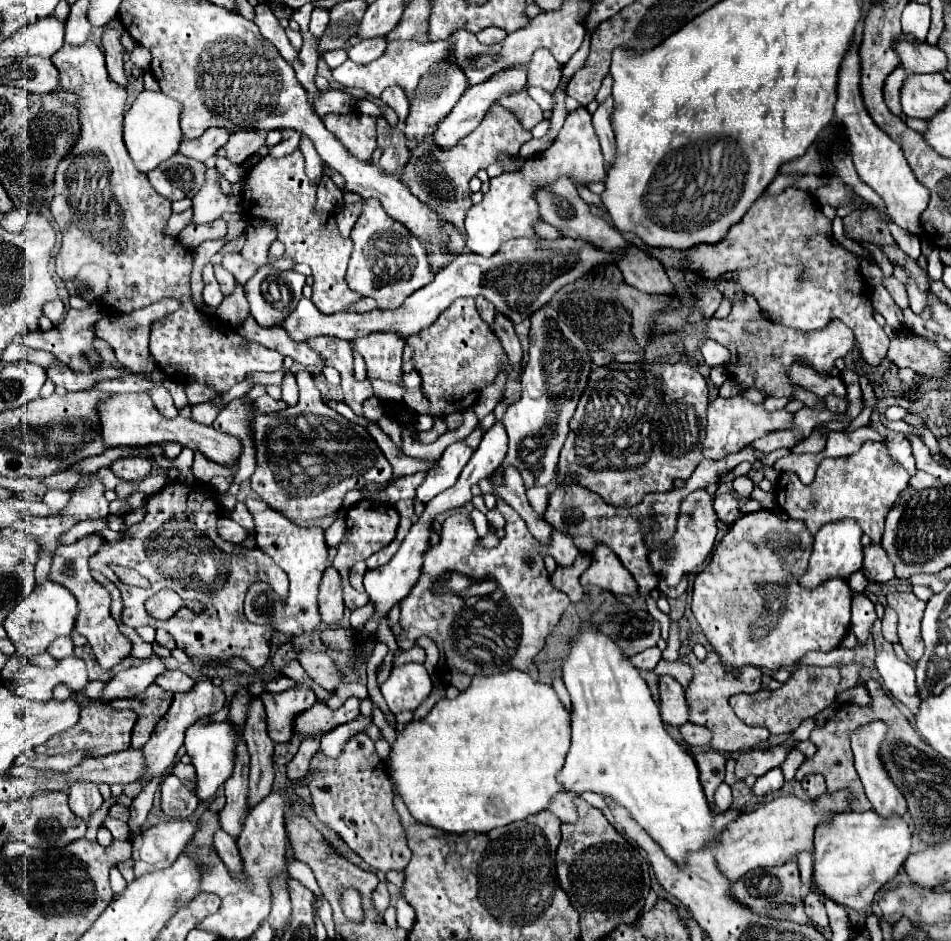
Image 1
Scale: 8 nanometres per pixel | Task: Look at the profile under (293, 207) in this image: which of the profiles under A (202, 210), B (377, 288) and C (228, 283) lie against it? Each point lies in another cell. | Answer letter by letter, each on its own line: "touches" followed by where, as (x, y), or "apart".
A: touches (241, 204)
B: touches (346, 271)
C: apart

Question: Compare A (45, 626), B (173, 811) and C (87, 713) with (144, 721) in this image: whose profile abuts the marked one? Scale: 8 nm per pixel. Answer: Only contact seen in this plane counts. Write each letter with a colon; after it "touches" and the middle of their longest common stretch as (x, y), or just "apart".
A: apart
B: apart
C: touches (127, 709)

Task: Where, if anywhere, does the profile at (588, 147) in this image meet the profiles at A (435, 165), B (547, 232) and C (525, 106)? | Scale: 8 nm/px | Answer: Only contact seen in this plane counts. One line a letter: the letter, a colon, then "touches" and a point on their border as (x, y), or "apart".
A: touches (465, 218)
B: touches (535, 230)
C: apart

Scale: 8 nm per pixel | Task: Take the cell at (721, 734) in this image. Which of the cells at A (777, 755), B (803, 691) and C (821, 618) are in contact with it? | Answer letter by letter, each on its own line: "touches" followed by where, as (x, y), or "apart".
A: touches (746, 749)
B: touches (740, 717)
C: touches (736, 666)

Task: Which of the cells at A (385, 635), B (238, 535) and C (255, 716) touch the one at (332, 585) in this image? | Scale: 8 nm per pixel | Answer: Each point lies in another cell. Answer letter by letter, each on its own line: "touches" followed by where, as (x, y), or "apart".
A: apart
B: apart
C: apart

